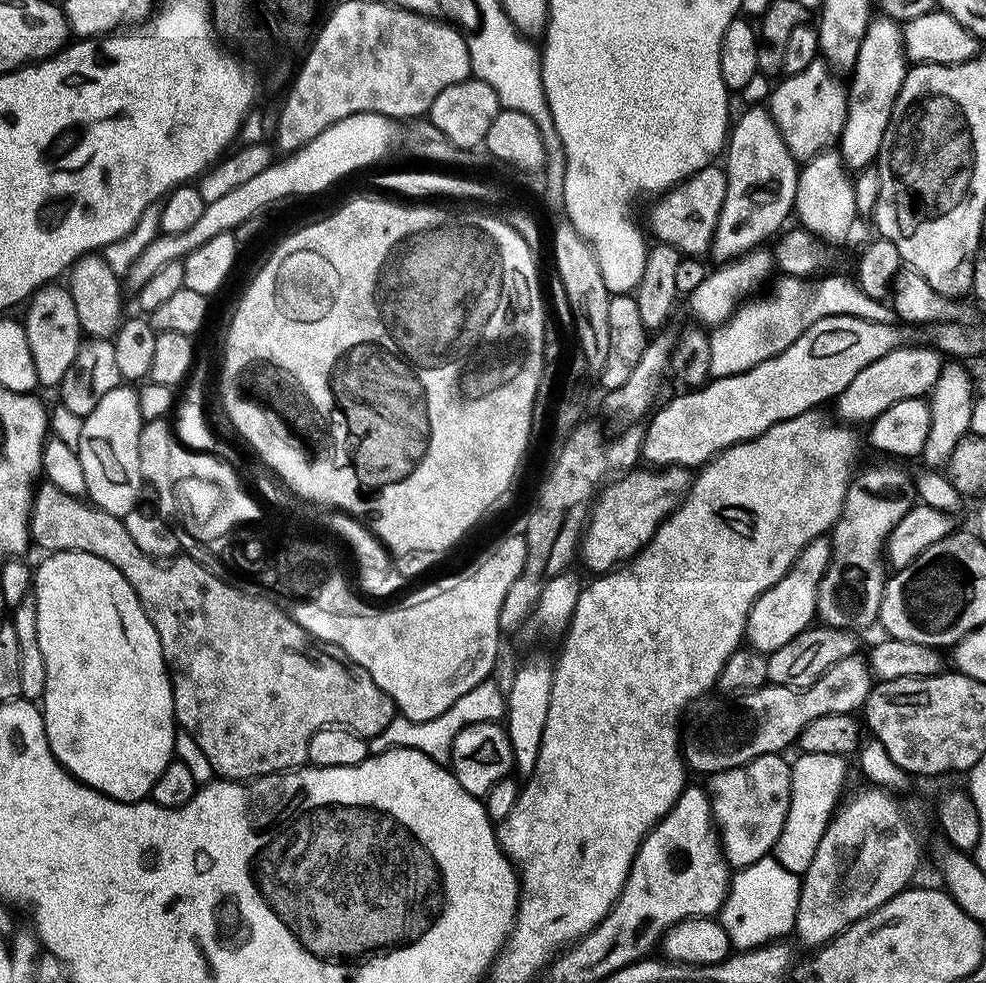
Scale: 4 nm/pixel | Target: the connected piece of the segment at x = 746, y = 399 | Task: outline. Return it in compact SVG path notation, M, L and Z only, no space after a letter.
M856 316L822 317L777 356L766 358L766 362L758 362L758 366L745 372L709 379L703 388L681 391L681 396L674 397L660 409L657 407L651 413L652 421L644 428L641 457L652 466L679 466L696 470L725 448L733 448L744 440L761 436L778 422L786 422L798 414L819 409L824 406L820 404L826 403L827 400L828 403L835 401L836 397L846 390L846 386L850 386L850 382L854 382L854 378L858 378L858 374L866 370L866 366L870 366L870 362L878 362L882 354L890 354L890 350L905 347L905 329L896 327L900 326L895 323L870 322L866 318Z

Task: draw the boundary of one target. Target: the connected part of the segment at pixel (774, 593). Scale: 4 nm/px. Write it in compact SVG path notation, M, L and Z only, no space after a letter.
M827 535L814 538L800 551L790 570L786 570L786 574L782 574L782 578L778 578L778 582L774 582L774 586L770 586L770 590L766 590L754 602L748 615L746 633L747 643L751 647L767 654L786 646L790 638L798 638L798 634L813 627L817 619L818 588L830 561L832 541Z

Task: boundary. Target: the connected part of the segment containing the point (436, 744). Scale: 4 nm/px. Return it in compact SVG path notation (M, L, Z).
M486 679L474 690L468 691L454 702L449 710L444 711L438 718L430 719L426 723L416 723L405 716L397 715L391 720L386 730L376 736L369 737L368 751L371 755L380 755L392 748L416 748L426 753L437 764L447 765L452 759L454 738L470 724L486 721L501 721L506 714L506 696L502 688L493 679Z

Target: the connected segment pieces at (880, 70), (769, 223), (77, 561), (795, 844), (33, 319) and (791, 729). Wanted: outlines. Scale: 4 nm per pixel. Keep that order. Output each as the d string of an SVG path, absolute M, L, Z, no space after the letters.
M880 14L868 23L856 65L850 69L852 84L847 85L848 109L846 122L838 141L838 151L849 170L862 170L880 155L882 138L890 126L894 102L902 90L910 61L904 55L904 33L897 21Z
M762 106L748 109L737 122L735 119L726 142L725 158L726 198L708 251L718 264L751 252L765 243L768 236L781 231L795 207L799 176L796 158L790 154L771 113Z
M54 552L43 557L45 560L34 568L34 595L38 610L38 646L42 646L42 662L46 662L46 686L42 697L42 711L46 738L54 758L68 771L74 779L81 780L86 786L98 790L115 800L129 804L152 795L154 782L158 782L158 774L166 770L166 766L174 759L175 734L178 729L176 711L172 705L172 682L168 674L168 665L164 663L162 646L158 642L158 634L146 618L146 610L138 602L138 594L122 578L110 562L102 562L102 558L94 558L94 554L85 552Z
M806 752L797 757L796 762L794 760L791 763L791 796L788 812L782 832L773 846L772 854L786 870L800 876L809 868L818 843L822 840L822 835L828 829L829 822L837 811L848 762L845 757L834 754Z
M49 282L28 297L24 310L22 323L37 378L43 387L55 389L66 378L82 341L78 310L74 310L74 298L70 298L63 283Z
M863 655L847 656L842 662L834 662L818 682L809 688L787 688L777 684L767 683L759 688L745 690L735 697L733 704L708 704L700 716L700 729L687 729L686 739L682 744L684 763L689 769L696 772L715 774L728 771L734 767L742 767L762 755L783 753L797 743L806 730L818 718L826 718L826 714L856 714L863 709L866 698L870 694L874 677L869 661Z

